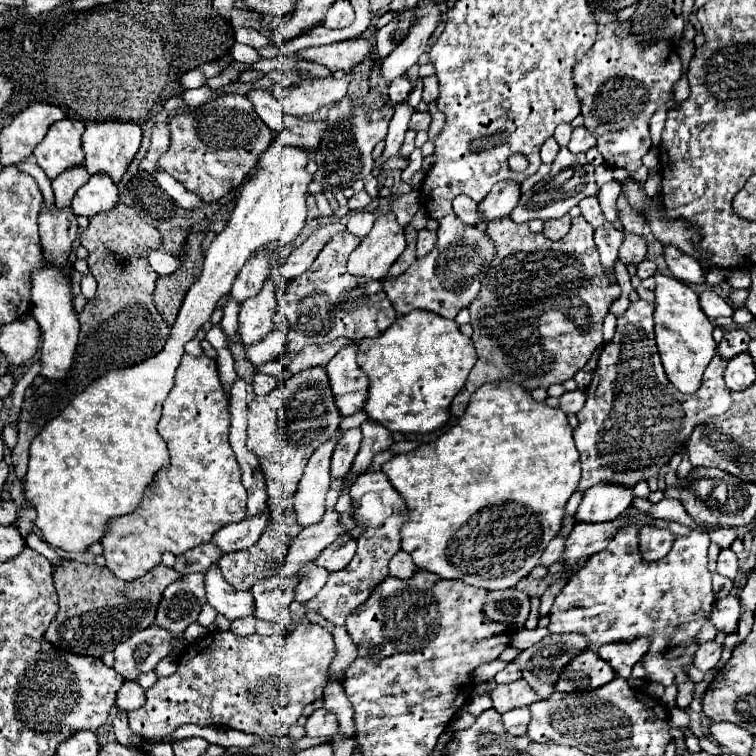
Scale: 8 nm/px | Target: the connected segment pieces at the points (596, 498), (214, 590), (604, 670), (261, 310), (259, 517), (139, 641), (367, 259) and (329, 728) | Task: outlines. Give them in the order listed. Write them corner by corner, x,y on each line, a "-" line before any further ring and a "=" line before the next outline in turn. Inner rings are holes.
592,486
592,490
584,492
576,520
588,524
612,522
632,504
632,500
632,490
624,490
624,486
=
212,564
210,570
204,574
204,584
206,584
208,604
214,606
228,620
236,620
252,614
252,594
230,586
224,580
218,564
=
584,650
576,658
572,658
570,664
562,670
562,676
554,684
554,690
558,692
594,690
608,684
612,678
616,678
616,674
612,674
612,668
596,652
=
268,278
262,290
242,302
238,316
238,334
244,344
260,342
270,330
274,330
274,316
278,312
276,282
=
266,506
260,514
256,514
252,518
244,518
240,522
222,526
214,534
212,542
216,542
216,546
220,546
220,550
224,550
224,554
244,550
248,546
254,546
254,542
260,538
262,530
268,526
270,520
272,520
272,508
=
148,626
132,634
126,642
118,644
114,668
126,678
136,680
142,672
154,670
154,666
168,654
172,654
172,636
160,626
=
392,212
380,214
372,230
362,238
348,258
348,272
382,280
396,258
404,252
404,226
398,224
=
320,708
320,710
314,710
312,716
308,716
304,728
306,728
306,736
310,738
332,738
338,730
338,722
334,714

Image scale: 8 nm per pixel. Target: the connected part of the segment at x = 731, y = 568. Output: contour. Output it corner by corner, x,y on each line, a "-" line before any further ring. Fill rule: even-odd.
730,548
720,550
720,554
718,554
718,570
716,572
726,576
726,578
736,578
738,562
736,562
736,554

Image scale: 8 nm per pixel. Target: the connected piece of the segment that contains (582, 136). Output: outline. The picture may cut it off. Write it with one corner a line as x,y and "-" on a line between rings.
578,126
574,128
572,132
572,138
570,138
570,144
568,148
572,152
586,152
588,148
592,148
596,144
596,138
586,130
586,126

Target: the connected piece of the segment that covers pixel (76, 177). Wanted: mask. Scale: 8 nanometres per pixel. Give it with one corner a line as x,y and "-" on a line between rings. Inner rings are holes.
74,164
66,168
60,176
52,180
52,190
56,196
58,206
70,206
70,200
74,198
76,190
88,182
90,174
86,172
84,164

